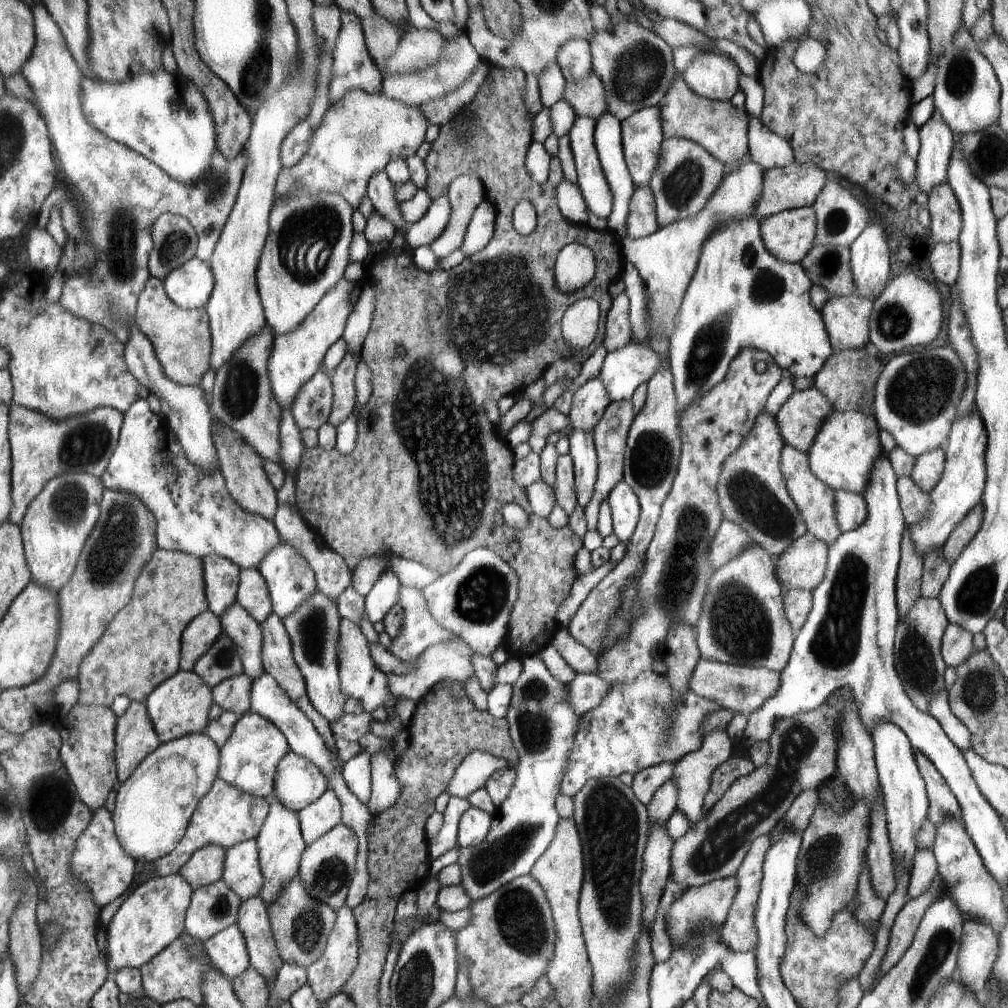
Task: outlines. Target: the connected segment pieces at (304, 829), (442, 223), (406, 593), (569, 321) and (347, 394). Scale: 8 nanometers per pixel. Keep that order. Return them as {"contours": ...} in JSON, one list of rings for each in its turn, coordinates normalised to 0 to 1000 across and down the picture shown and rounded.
{"contours":[[[[326,783],[313,796],[297,806],[299,827],[306,839],[339,816],[339,802]]],[[[443,190],[430,198],[425,211],[415,221],[408,222],[402,233],[406,248],[426,244],[438,233],[447,216],[447,201]]],[[[398,581],[395,601],[401,605],[400,623],[385,645],[397,655],[409,656],[428,640],[446,638],[453,633],[431,616],[417,586]]],[[[582,295],[569,300],[557,318],[559,335],[565,347],[571,350],[591,337],[594,331],[594,303],[589,296]]],[[[344,347],[335,365],[325,371],[330,382],[330,405],[324,419],[330,423],[335,424],[352,403],[354,391],[352,385],[353,367],[354,361]]]]}

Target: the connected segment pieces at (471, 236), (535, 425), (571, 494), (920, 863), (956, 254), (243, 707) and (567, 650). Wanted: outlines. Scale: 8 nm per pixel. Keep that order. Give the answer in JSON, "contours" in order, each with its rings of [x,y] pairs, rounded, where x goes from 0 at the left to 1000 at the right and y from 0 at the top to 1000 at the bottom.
{"contours":[[[[481,197],[470,208],[458,247],[462,253],[473,252],[484,244],[492,228],[492,208],[488,200]]],[[[546,405],[535,415],[532,415],[525,422],[528,424],[528,430],[524,440],[528,444],[528,448],[536,451],[544,438],[547,438],[547,433],[557,429],[562,421],[565,421],[564,411],[560,413],[554,406]]],[[[564,450],[554,452],[549,488],[552,491],[552,501],[556,502],[563,512],[567,511],[572,502],[572,493],[568,457]]],[[[910,842],[906,848],[903,877],[899,883],[901,891],[909,892],[921,884],[929,867],[930,858],[924,843]]],[[[951,240],[929,241],[924,249],[923,263],[926,274],[938,284],[947,284],[951,274],[953,247]]],[[[243,668],[226,673],[211,685],[211,694],[222,705],[242,709],[249,704],[251,675]]],[[[556,623],[546,639],[571,670],[587,670],[592,667],[592,653],[571,637],[562,623]]]]}

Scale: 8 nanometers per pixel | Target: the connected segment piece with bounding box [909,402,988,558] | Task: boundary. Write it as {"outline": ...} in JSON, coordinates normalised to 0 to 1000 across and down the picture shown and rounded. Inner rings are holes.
{"outline":[[[966,399],[959,410],[950,414],[944,421],[940,431],[941,438],[937,443],[938,450],[938,463],[935,477],[927,484],[924,490],[926,504],[911,521],[903,521],[904,535],[910,548],[916,552],[925,545],[932,547],[946,527],[946,524],[966,505],[974,495],[979,469],[977,451],[979,446],[979,430],[977,420]]]}

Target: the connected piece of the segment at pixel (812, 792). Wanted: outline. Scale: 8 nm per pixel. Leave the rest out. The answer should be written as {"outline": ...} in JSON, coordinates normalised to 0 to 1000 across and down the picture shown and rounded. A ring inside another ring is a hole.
{"outline":[[[808,782],[799,783],[790,790],[788,797],[783,801],[776,813],[786,824],[791,824],[796,828],[804,816],[804,812],[807,812],[813,797],[811,784]]]}

